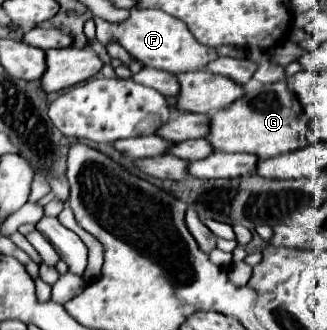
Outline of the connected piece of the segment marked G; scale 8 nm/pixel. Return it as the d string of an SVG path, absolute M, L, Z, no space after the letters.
M278 81L272 85L262 85L260 89L250 89L246 97L218 111L212 117L208 141L216 147L216 151L254 153L260 159L270 159L306 147L308 127L310 121L306 121L306 113L302 111L298 97L288 89L286 81Z

